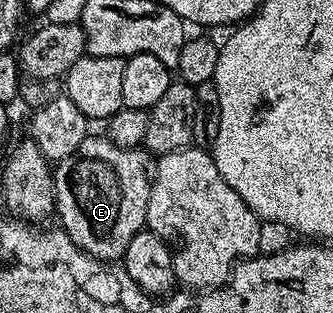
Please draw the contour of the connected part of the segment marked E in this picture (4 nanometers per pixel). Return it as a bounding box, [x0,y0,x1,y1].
[55,134,152,261]

